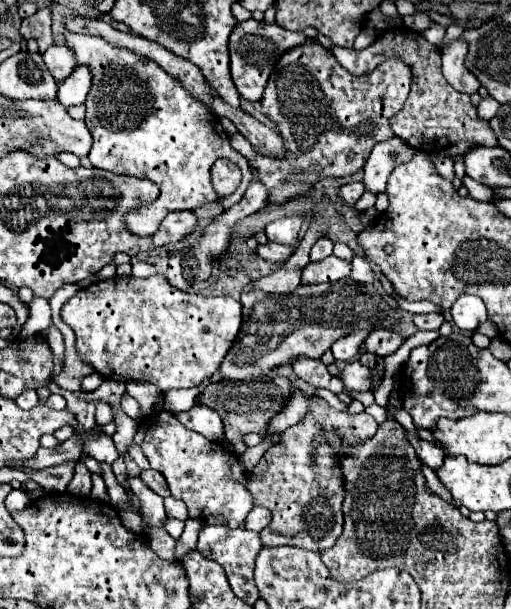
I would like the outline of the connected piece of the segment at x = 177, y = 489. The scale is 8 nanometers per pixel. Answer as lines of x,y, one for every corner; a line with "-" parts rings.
160,410
156,414
150,414
150,416
142,418
140,424
138,424
138,432
134,436
134,442
142,448
144,456
150,462
150,466
154,470
158,470
166,478
172,496
186,502
190,518
206,520
206,518
210,518
214,514
224,514
230,528
238,528
246,520
248,512
254,506
254,498
248,494
248,490
244,486
246,484
246,472
244,472
242,464
238,462
238,458
224,444
210,442
204,436
194,434
192,430
184,428
174,414
170,414
166,410

